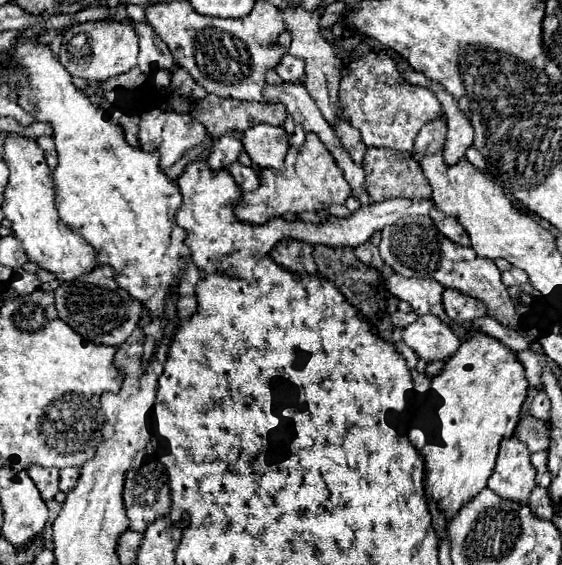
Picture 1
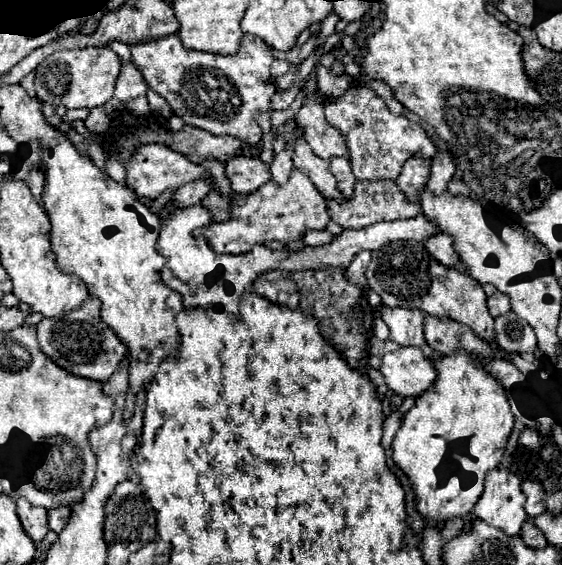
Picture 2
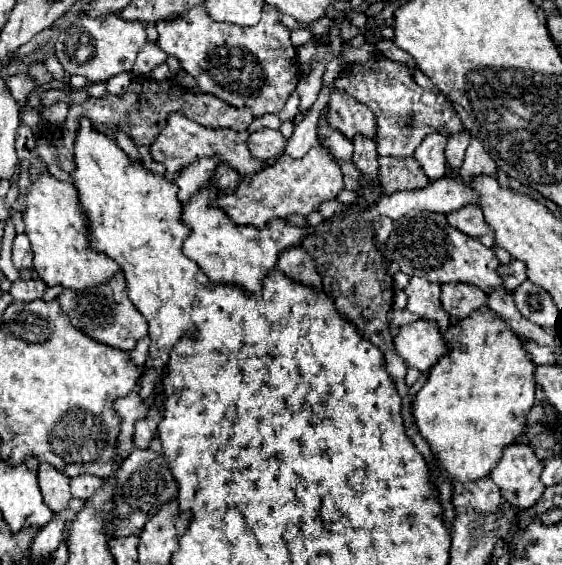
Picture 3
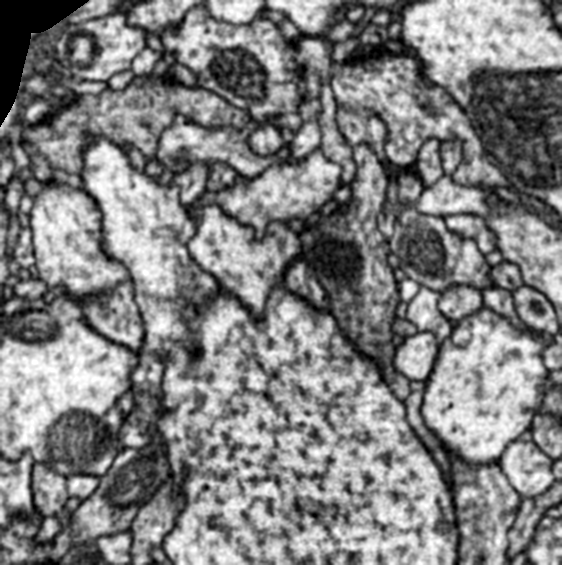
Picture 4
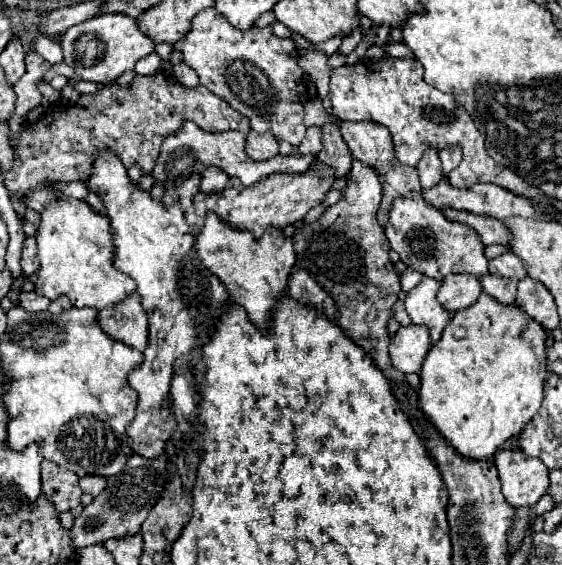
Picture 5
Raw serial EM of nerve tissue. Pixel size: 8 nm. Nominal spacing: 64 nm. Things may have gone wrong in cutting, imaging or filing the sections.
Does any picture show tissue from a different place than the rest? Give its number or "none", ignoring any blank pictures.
none

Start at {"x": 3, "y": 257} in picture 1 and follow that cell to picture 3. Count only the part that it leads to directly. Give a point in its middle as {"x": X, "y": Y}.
{"x": 23, "y": 250}

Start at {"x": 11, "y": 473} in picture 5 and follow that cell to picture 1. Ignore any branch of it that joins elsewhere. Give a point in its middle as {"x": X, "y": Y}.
{"x": 25, "y": 512}

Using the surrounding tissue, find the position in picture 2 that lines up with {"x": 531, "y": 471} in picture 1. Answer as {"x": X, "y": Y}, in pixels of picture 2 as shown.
{"x": 522, "y": 499}

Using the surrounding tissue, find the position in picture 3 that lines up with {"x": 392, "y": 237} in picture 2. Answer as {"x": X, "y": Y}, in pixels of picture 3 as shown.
{"x": 411, "y": 207}

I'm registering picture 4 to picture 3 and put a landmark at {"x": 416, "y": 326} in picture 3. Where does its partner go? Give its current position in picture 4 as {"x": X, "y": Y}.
{"x": 419, "y": 336}

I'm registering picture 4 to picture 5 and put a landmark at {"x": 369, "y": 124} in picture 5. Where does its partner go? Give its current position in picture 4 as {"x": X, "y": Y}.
{"x": 371, "y": 121}

